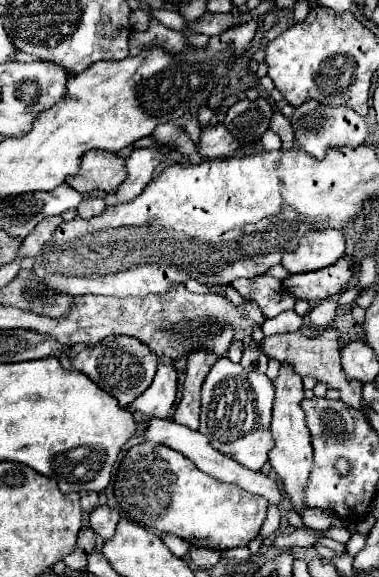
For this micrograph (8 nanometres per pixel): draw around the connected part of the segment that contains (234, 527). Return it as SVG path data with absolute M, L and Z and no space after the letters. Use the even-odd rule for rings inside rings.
M151 442L129 448L113 486L115 498L129 520L161 534L175 534L191 546L215 548L219 552L247 546L259 534L269 508L261 496L239 490L235 484L219 482L197 470L183 454Z

